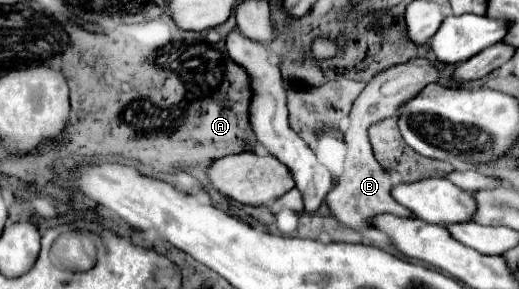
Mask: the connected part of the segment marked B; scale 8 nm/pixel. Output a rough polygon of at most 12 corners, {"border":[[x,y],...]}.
{"border":[[427,59],[375,75],[353,103],[339,181],[325,197],[347,227],[383,213],[415,217],[391,197],[367,127],[439,79]]}

